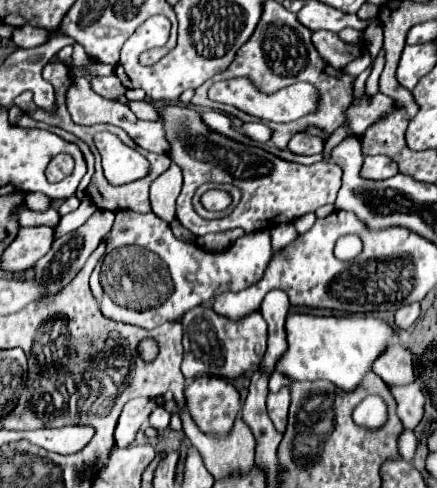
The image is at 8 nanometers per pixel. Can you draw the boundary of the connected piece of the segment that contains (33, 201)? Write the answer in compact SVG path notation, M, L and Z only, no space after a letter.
M27 193L27 195L25 195L25 203L27 203L33 211L45 211L45 209L49 209L51 199L49 199L47 195L43 195L43 193Z

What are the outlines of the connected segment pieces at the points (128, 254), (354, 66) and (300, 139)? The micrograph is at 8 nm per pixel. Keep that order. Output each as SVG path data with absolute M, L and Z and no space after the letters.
M123 209L117 211L115 225L107 235L107 251L91 275L91 291L105 317L121 323L131 323L143 329L155 329L165 321L181 319L189 309L207 303L225 291L241 291L257 283L263 277L273 255L275 251L271 247L269 229L245 233L227 251L211 253L195 243L179 241L171 233L169 225L155 213L133 213L129 209Z
M363 53L363 55L359 55L357 59L353 59L345 69L347 69L351 75L355 75L355 77L357 77L357 75L359 75L359 73L369 65L369 63L371 63L371 55Z
M299 133L289 141L289 151L299 153L299 155L313 155L313 153L323 153L325 141L317 135L309 133Z

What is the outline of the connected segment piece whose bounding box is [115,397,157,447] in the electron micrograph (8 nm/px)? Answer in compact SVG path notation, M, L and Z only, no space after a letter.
M137 397L137 399L131 399L125 403L117 429L115 429L117 447L129 447L135 441L137 431L141 429L143 421L151 415L151 411L155 407L157 407L157 401L147 399L147 397Z

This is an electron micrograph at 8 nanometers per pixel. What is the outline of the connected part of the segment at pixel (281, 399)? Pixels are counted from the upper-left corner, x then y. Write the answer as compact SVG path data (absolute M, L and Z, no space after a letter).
M283 387L279 393L269 393L267 395L267 413L275 425L275 429L279 433L285 431L287 427L287 409L289 409L291 397L289 397L289 389Z

